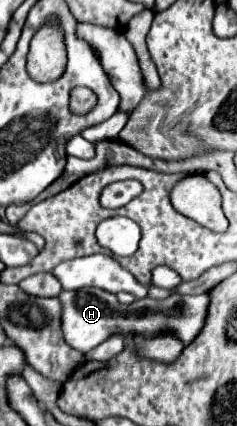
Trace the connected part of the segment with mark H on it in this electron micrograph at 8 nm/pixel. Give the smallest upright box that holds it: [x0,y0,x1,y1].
[62,287,208,353]

